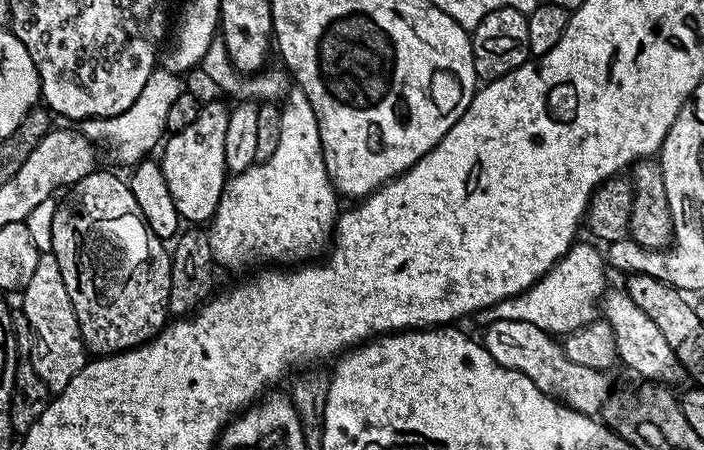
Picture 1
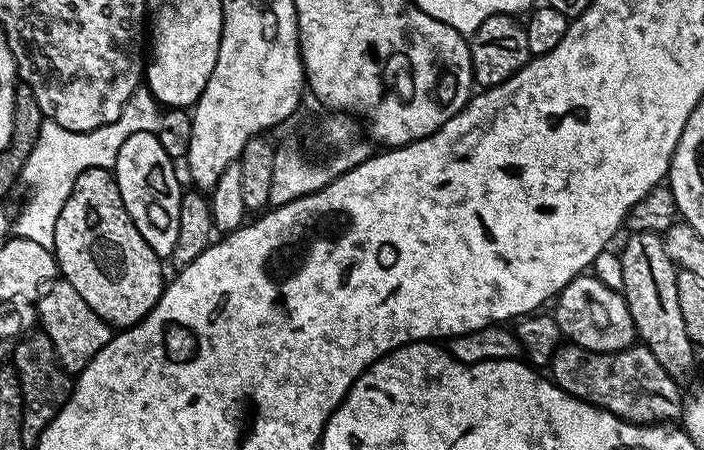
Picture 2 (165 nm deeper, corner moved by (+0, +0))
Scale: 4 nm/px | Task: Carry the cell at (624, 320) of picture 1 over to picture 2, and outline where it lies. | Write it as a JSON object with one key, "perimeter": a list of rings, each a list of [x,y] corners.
{"perimeter":[[[581,274],[575,276],[569,284],[561,290],[559,296],[555,297],[554,317],[557,326],[560,327],[561,337],[565,341],[582,346],[591,352],[618,352],[637,343],[638,337],[634,318],[630,318],[630,310],[626,306],[623,295],[617,289],[603,284],[595,274]]]}

